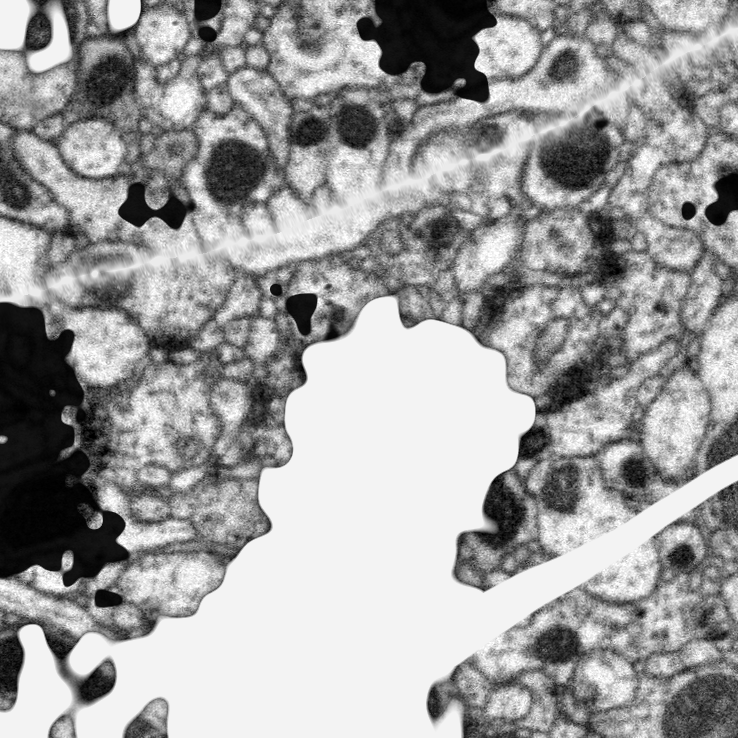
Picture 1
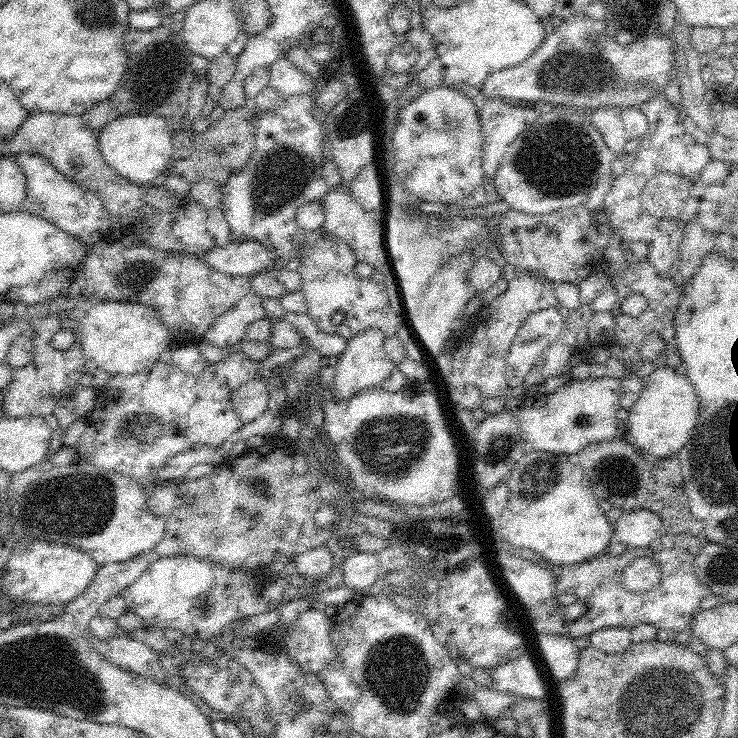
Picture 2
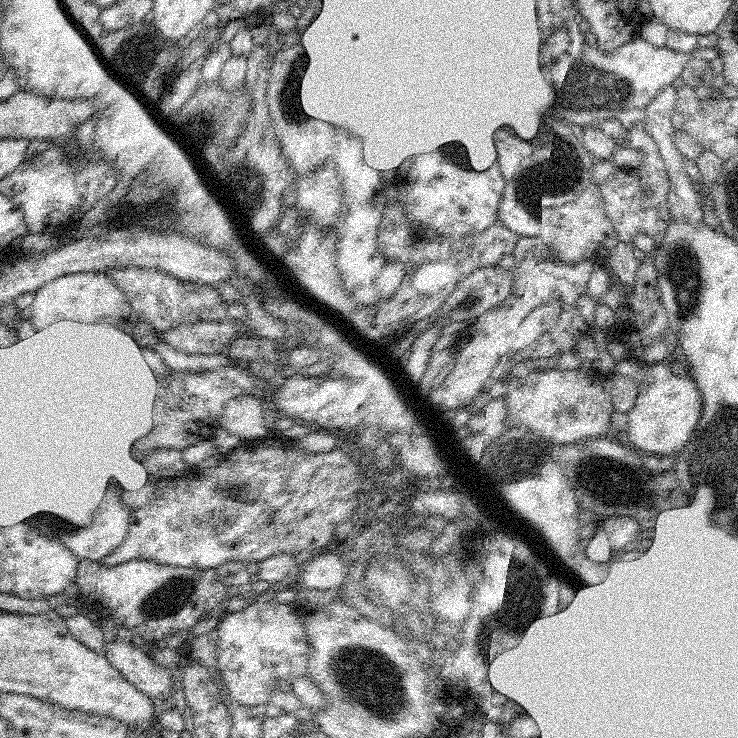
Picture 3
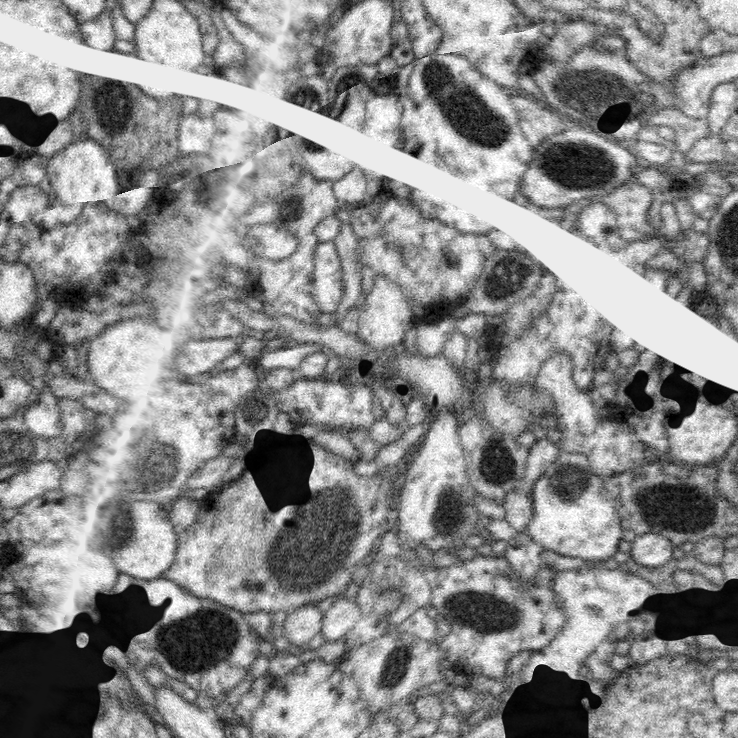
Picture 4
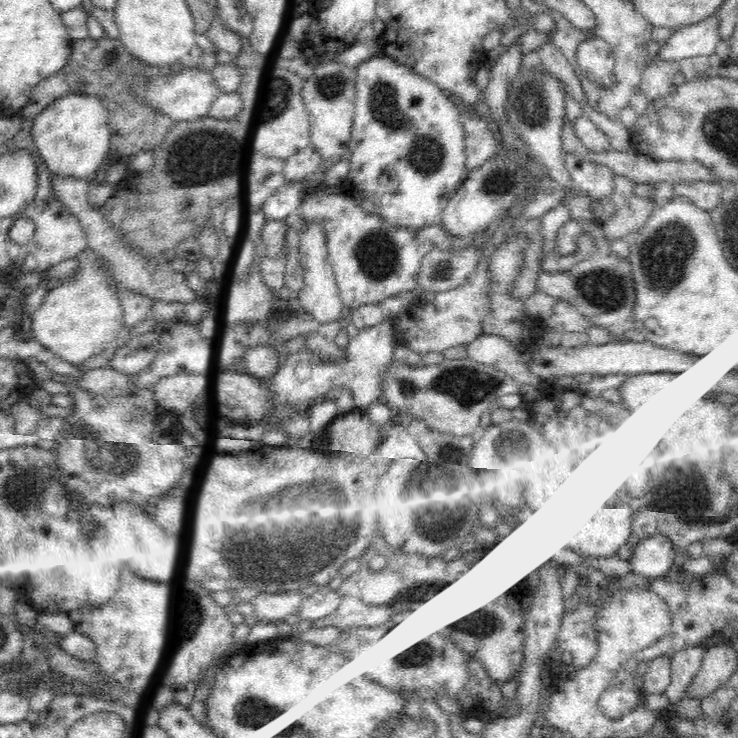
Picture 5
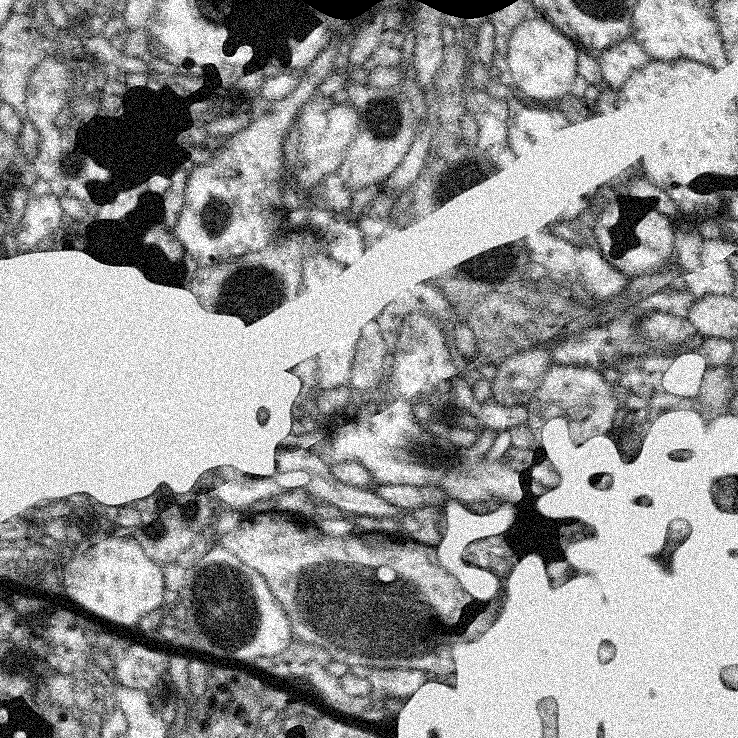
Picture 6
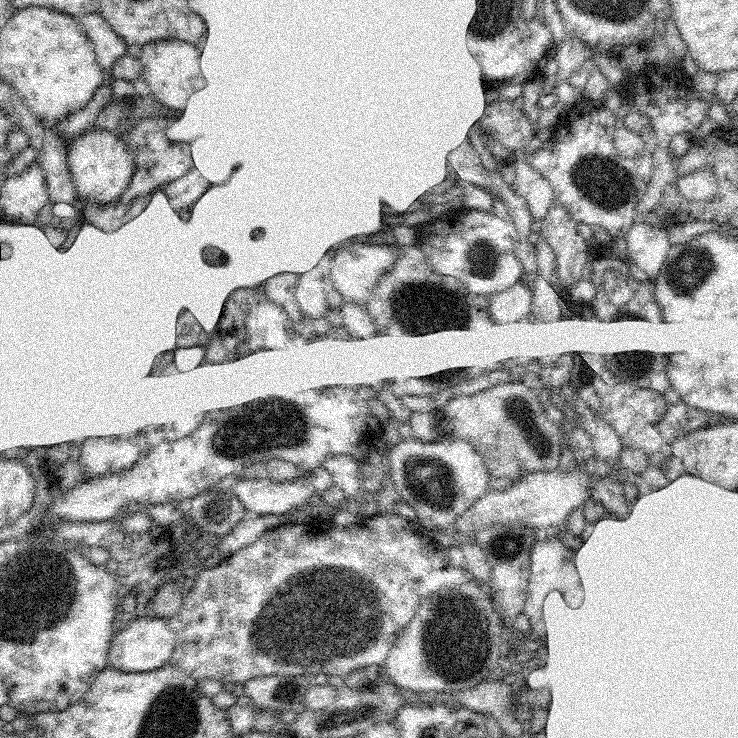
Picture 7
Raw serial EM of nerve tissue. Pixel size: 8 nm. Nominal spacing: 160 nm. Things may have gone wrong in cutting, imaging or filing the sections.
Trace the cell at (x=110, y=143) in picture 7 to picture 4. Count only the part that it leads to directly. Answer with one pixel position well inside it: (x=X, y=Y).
(x=83, y=177)

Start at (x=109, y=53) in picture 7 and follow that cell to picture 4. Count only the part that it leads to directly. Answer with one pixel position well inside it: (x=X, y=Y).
(x=85, y=0)

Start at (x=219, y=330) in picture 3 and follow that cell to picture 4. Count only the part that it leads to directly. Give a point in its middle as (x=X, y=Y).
(x=206, y=354)

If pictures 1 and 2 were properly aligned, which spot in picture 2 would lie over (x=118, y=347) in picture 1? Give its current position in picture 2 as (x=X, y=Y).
(x=134, y=347)

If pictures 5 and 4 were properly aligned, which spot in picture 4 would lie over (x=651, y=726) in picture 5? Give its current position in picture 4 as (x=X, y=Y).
(x=636, y=699)

